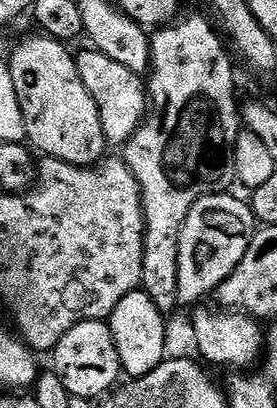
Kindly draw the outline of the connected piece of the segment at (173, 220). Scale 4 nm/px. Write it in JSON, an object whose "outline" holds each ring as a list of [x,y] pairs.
{"outline":[[[184,17],[152,34],[149,47],[152,73],[147,81],[151,108],[135,135],[123,146],[125,166],[139,183],[141,202],[145,207],[145,251],[140,288],[166,315],[172,314],[172,309],[179,305],[179,239],[183,223],[199,199],[208,193],[224,193],[234,188],[232,185],[237,181],[235,145],[243,131],[242,102],[237,101],[237,77],[220,35],[207,18]]]}

